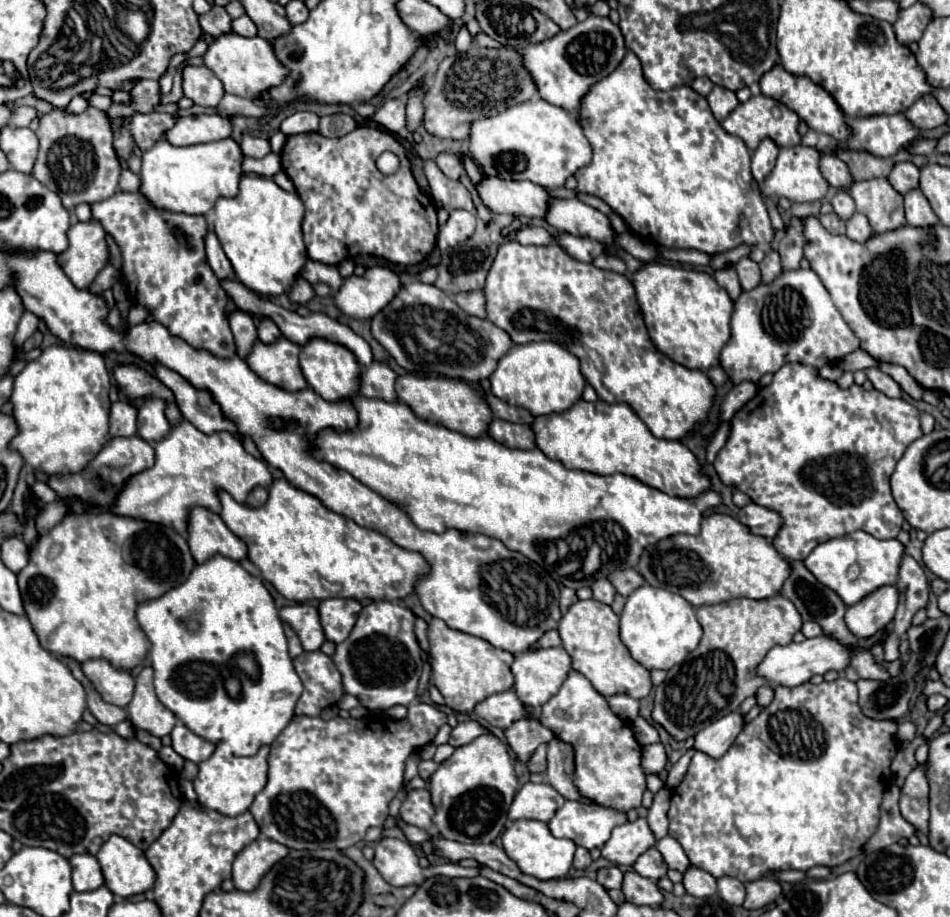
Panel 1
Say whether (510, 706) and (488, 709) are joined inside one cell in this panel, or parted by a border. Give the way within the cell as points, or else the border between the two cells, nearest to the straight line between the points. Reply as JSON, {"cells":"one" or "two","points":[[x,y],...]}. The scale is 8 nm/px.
{"cells":"one","points":[[499,707]]}

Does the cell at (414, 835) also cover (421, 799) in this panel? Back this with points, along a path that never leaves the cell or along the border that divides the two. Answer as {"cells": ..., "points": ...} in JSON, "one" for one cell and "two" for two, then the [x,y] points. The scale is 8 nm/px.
{"cells":"two","points":[[399,818],[402,819],[402,821],[404,823],[407,823],[408,825],[418,826],[419,828],[425,829],[426,831],[430,831]]}

